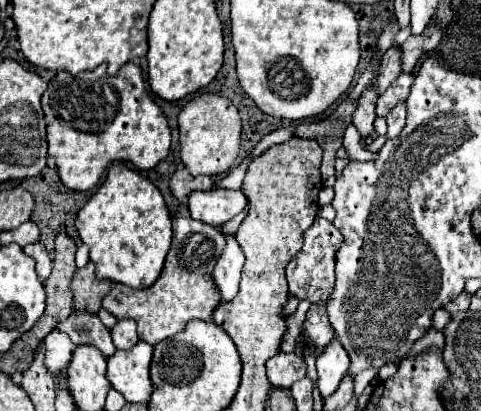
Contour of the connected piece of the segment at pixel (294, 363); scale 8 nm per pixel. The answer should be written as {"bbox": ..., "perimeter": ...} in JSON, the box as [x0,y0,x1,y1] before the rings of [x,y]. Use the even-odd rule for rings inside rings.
{"bbox":[267,353,305,389],"perimeter":[[[277,353],[267,361],[267,377],[273,387],[289,389],[305,377],[305,363],[295,353]]]}

